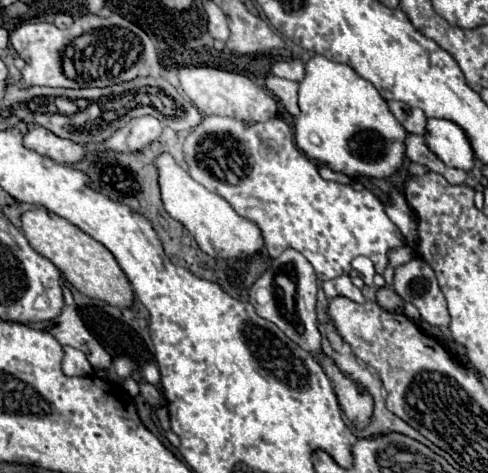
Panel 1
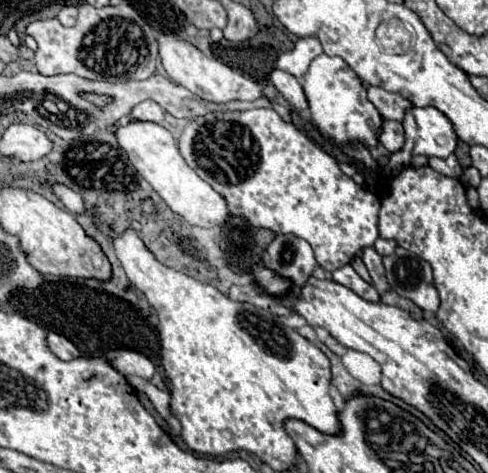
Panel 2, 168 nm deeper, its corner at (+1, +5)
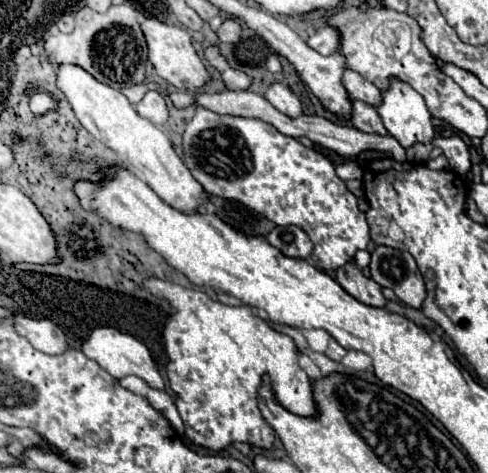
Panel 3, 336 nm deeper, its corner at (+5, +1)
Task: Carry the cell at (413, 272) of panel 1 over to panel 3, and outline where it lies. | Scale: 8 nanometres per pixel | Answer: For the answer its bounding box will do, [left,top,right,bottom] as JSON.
[369,245,427,309]

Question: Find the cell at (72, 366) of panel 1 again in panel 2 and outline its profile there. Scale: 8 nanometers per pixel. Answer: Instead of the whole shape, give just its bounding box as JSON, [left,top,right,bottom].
[47,331,79,361]

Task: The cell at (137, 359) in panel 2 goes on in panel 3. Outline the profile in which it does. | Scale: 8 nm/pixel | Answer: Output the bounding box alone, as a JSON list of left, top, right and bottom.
[83,327,165,389]

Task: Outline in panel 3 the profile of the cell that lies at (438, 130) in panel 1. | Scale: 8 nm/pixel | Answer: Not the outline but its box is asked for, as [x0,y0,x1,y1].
[377,79,435,149]

